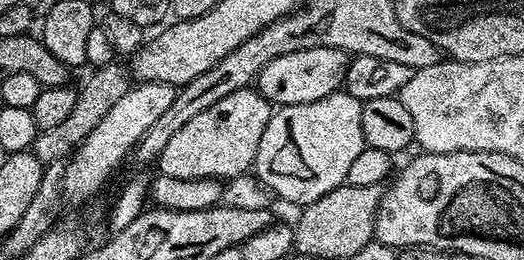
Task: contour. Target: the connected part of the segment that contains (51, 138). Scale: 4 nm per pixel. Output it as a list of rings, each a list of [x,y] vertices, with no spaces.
[[[113,61],[95,68],[82,87],[79,86],[76,105],[73,106],[71,113],[68,113],[59,124],[52,126],[51,129],[39,132],[34,138],[31,151],[43,165],[59,161],[72,150],[75,150],[86,139],[88,133],[104,119],[108,110],[112,109],[117,101],[124,97],[124,93],[130,89],[132,83],[129,72],[123,64],[120,66],[118,63]]]

